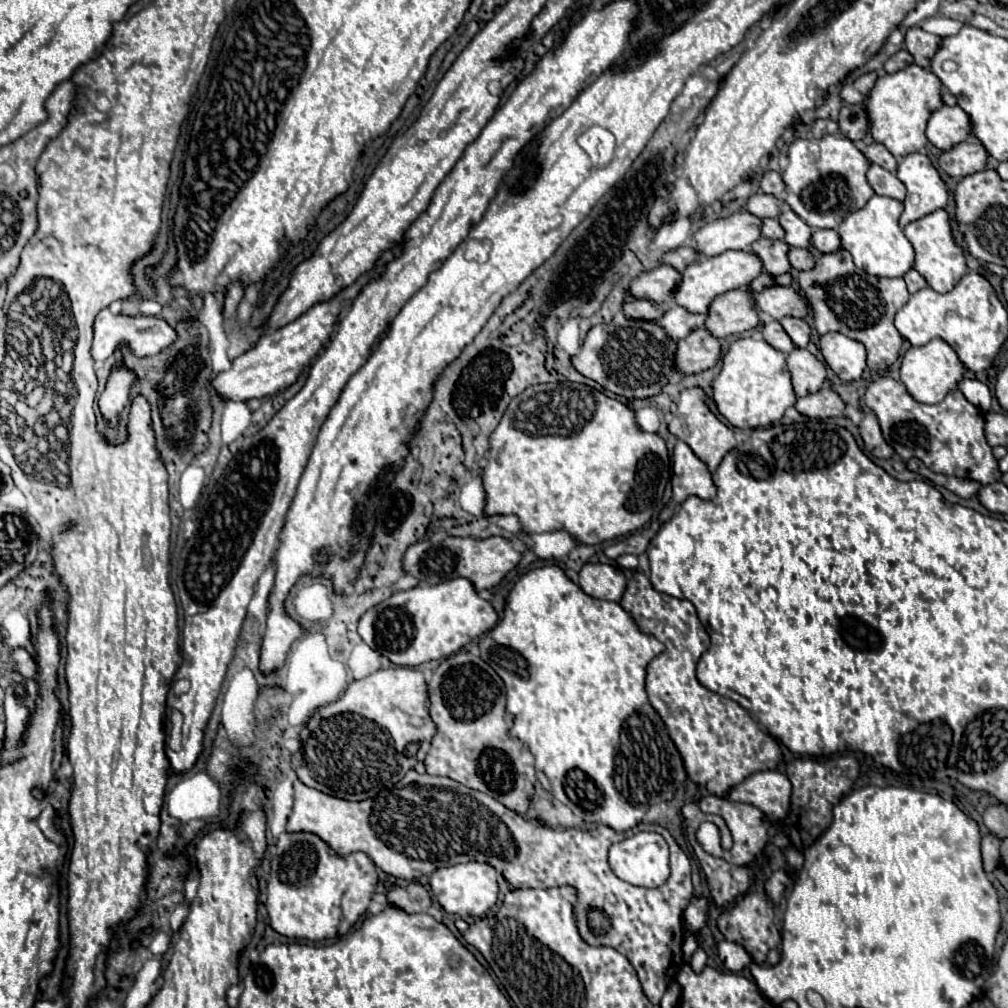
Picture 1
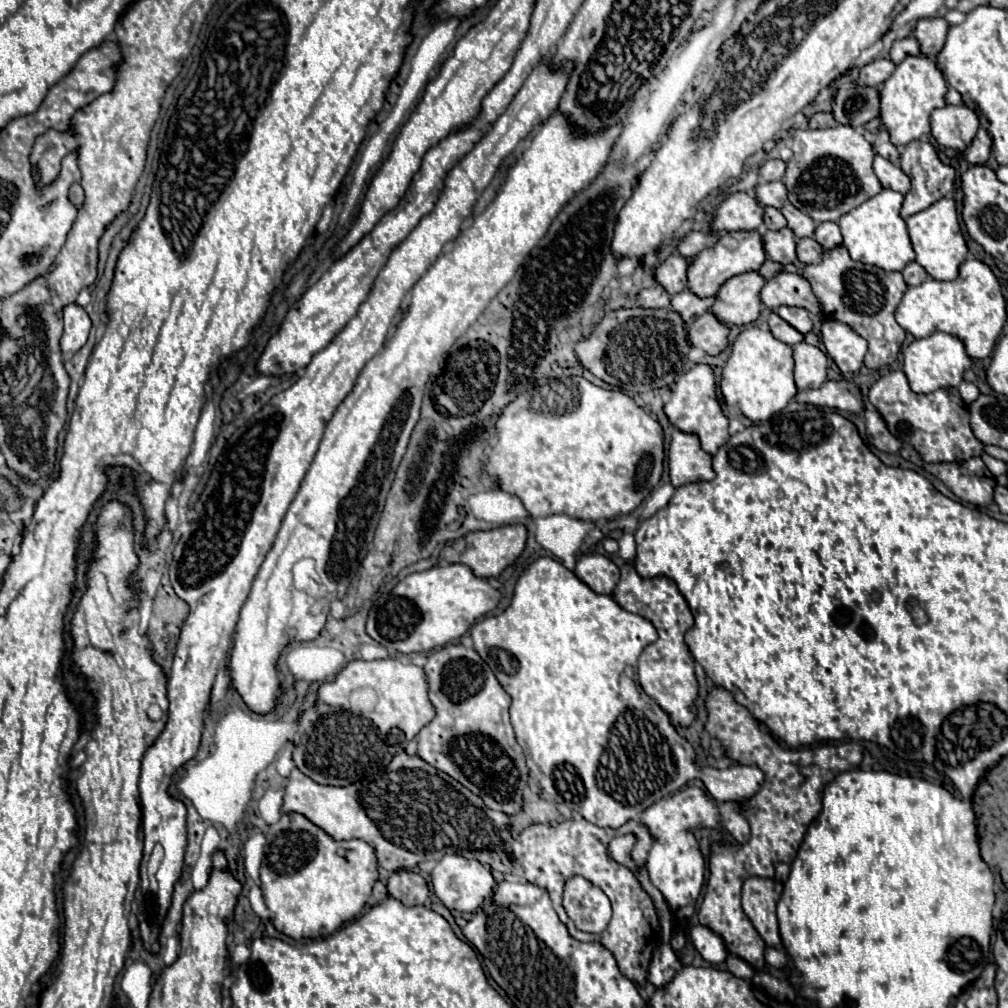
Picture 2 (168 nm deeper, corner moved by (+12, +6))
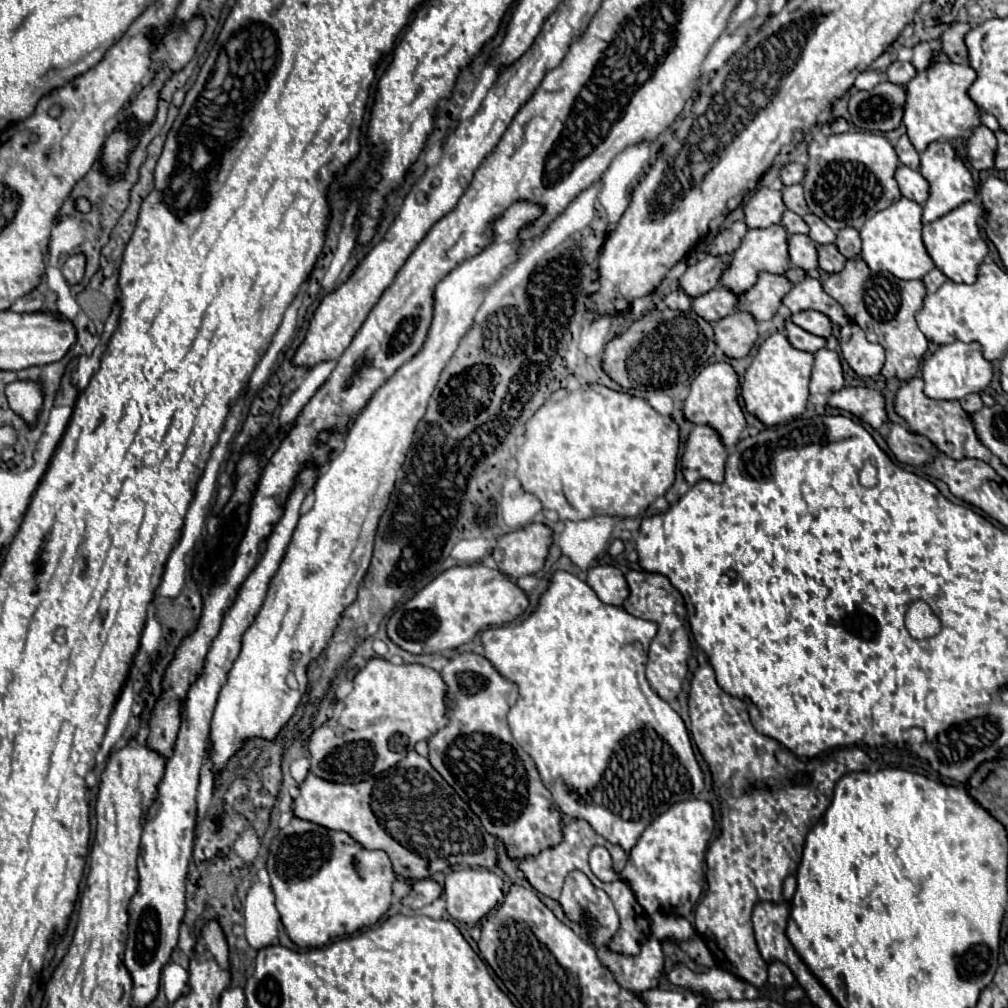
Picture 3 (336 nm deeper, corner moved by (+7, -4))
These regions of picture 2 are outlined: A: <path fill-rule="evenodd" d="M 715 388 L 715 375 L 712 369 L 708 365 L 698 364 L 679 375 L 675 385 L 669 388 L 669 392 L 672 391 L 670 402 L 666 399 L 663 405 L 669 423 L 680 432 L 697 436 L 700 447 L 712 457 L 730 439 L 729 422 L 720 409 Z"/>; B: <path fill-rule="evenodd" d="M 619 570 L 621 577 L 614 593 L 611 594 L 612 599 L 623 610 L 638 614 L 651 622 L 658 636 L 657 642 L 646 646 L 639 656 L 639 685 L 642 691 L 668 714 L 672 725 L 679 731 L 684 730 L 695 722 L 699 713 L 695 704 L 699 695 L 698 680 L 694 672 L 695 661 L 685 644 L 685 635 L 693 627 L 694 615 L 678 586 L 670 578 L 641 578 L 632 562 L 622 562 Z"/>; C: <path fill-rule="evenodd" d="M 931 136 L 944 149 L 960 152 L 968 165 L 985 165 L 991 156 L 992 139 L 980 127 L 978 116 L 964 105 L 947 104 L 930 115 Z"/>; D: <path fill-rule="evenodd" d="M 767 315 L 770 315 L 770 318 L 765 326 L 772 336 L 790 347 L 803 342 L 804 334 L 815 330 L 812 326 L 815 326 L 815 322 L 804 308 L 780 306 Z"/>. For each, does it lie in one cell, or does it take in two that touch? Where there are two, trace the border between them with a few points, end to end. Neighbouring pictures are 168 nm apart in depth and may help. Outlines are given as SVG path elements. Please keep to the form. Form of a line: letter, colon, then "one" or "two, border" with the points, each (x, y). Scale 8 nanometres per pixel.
A: one
B: one
C: two, border (979, 126), (970, 143), (960, 152)
D: two, border (772, 311), (788, 323), (803, 335)

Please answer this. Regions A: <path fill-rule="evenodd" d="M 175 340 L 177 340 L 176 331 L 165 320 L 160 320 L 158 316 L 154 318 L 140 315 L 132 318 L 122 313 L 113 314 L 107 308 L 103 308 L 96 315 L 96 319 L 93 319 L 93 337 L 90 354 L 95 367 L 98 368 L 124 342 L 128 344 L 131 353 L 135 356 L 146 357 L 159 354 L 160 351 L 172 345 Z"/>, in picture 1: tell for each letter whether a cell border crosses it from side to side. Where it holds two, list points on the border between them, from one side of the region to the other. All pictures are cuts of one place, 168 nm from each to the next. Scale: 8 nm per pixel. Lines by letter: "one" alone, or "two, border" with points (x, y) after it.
A: one

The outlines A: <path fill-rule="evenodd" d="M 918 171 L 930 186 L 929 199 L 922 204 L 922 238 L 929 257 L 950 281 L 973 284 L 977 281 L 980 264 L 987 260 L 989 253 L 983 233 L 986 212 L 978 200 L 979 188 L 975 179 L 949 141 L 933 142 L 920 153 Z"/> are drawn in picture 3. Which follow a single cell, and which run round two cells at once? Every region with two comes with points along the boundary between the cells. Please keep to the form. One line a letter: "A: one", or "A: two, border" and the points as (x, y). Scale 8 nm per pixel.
A: two, border (977, 199), (965, 201), (934, 220), (923, 224)

